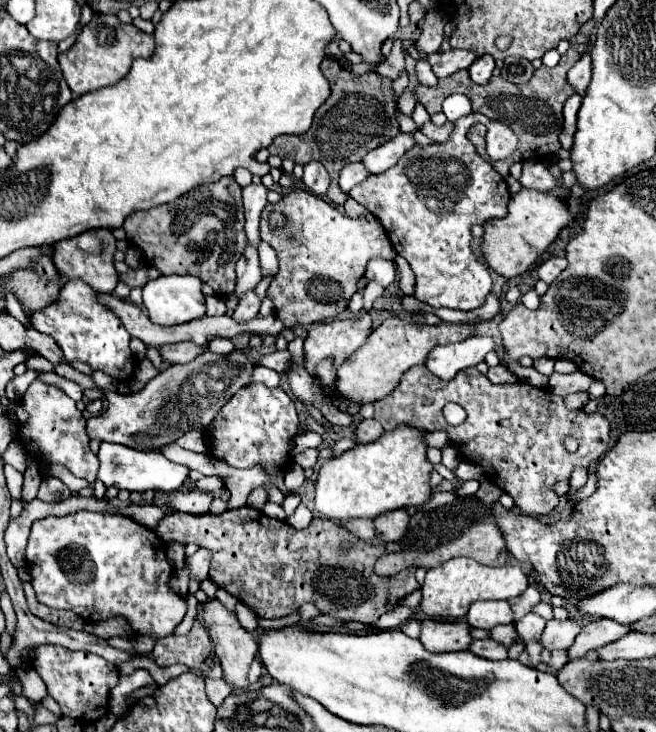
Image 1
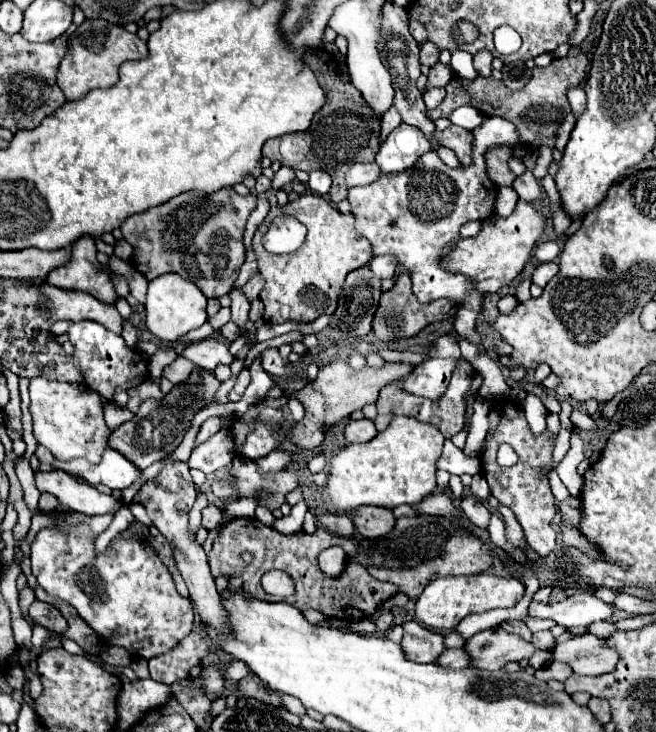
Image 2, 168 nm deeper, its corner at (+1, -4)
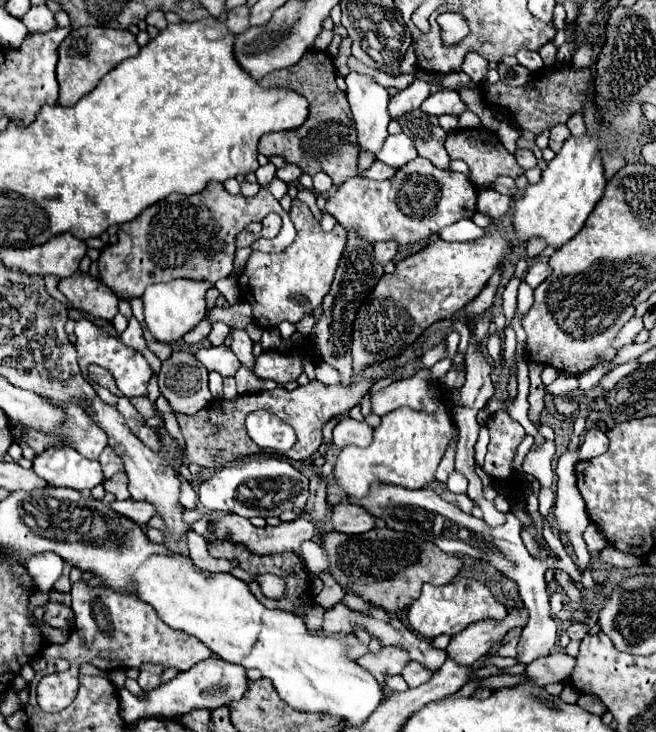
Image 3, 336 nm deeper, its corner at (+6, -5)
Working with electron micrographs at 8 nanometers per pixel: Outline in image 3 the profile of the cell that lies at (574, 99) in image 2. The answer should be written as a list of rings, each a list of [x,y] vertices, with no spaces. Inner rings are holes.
[[[577,112],[577,114],[573,114],[569,120],[567,120],[567,128],[571,130],[571,134],[575,136],[575,134],[583,134],[585,132],[585,120],[583,120],[583,114],[581,112]]]

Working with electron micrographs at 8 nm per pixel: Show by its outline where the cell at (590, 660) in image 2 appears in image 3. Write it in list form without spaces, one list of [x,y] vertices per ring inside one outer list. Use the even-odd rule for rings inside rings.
[[[559,650],[559,652],[553,652],[553,654],[533,660],[527,666],[527,674],[531,676],[531,680],[537,686],[547,686],[553,682],[561,682],[563,678],[569,678],[575,668],[575,662],[577,662],[577,658]]]

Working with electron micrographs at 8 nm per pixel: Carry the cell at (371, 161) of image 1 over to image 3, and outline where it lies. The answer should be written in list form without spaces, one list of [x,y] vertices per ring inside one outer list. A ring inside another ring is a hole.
[[[399,132],[399,134],[387,136],[387,140],[383,142],[383,148],[377,154],[377,160],[393,168],[401,168],[407,162],[411,162],[415,156],[417,156],[417,148],[413,140],[409,140],[409,136],[405,136],[403,132]]]

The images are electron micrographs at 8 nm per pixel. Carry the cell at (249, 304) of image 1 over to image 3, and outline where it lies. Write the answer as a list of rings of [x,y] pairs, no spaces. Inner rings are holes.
[[[215,322],[215,324],[213,324],[213,330],[211,330],[211,334],[209,334],[211,344],[223,344],[229,332],[231,332],[231,328],[229,328],[227,324],[223,324],[223,322]]]

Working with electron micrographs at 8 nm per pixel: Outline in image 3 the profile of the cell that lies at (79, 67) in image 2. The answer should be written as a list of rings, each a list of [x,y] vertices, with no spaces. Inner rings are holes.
[[[77,28],[71,30],[69,36],[59,44],[59,62],[57,62],[57,82],[59,82],[59,104],[61,106],[73,106],[77,104],[83,96],[87,96],[101,78],[113,70],[119,62],[125,58],[137,56],[139,54],[139,44],[135,36],[129,30],[113,30],[113,28]]]

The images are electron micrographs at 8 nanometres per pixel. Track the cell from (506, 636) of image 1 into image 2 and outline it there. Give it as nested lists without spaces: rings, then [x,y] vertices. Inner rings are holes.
[[[494,627],[470,637],[464,651],[470,655],[470,665],[474,669],[498,671],[510,661],[530,659],[536,649],[518,635],[510,635],[502,627]]]

